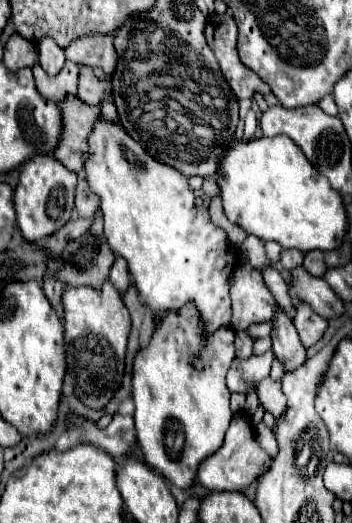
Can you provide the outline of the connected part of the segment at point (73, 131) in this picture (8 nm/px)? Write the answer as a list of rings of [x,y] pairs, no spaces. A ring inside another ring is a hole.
[[[66,95],[62,101],[58,101],[62,111],[62,133],[60,133],[60,145],[54,151],[54,157],[66,165],[70,171],[80,173],[84,165],[84,147],[86,137],[100,115],[100,107],[90,107],[82,103],[80,99]]]

